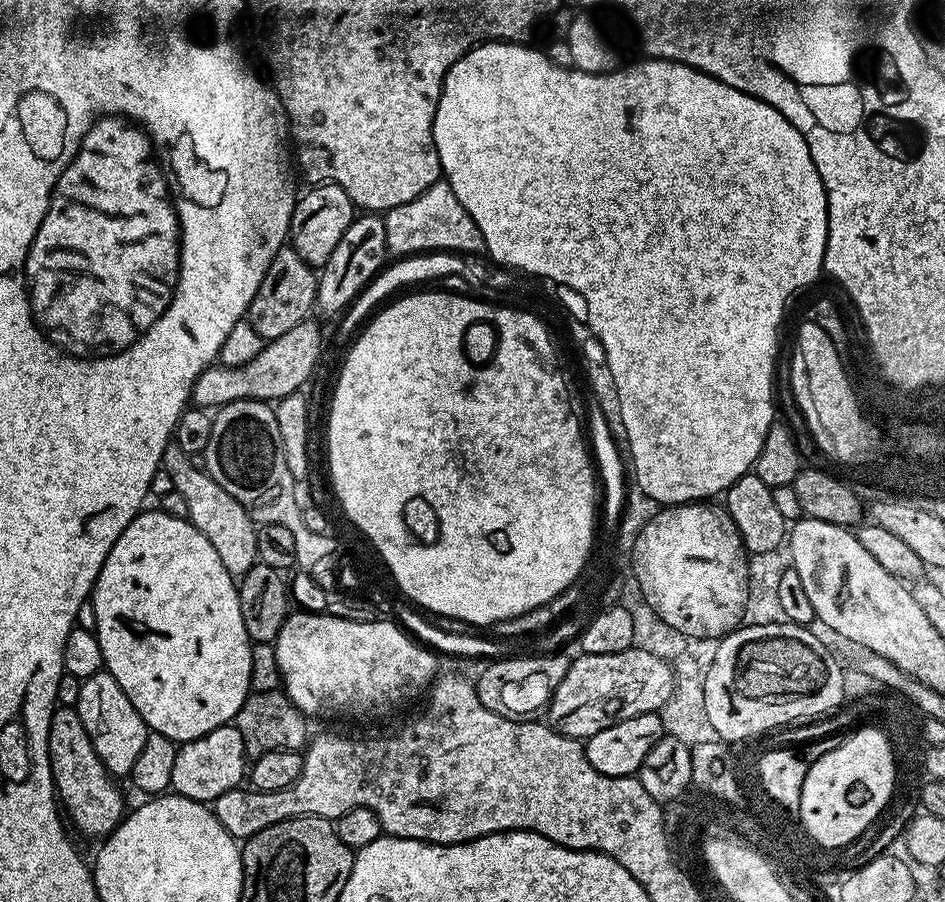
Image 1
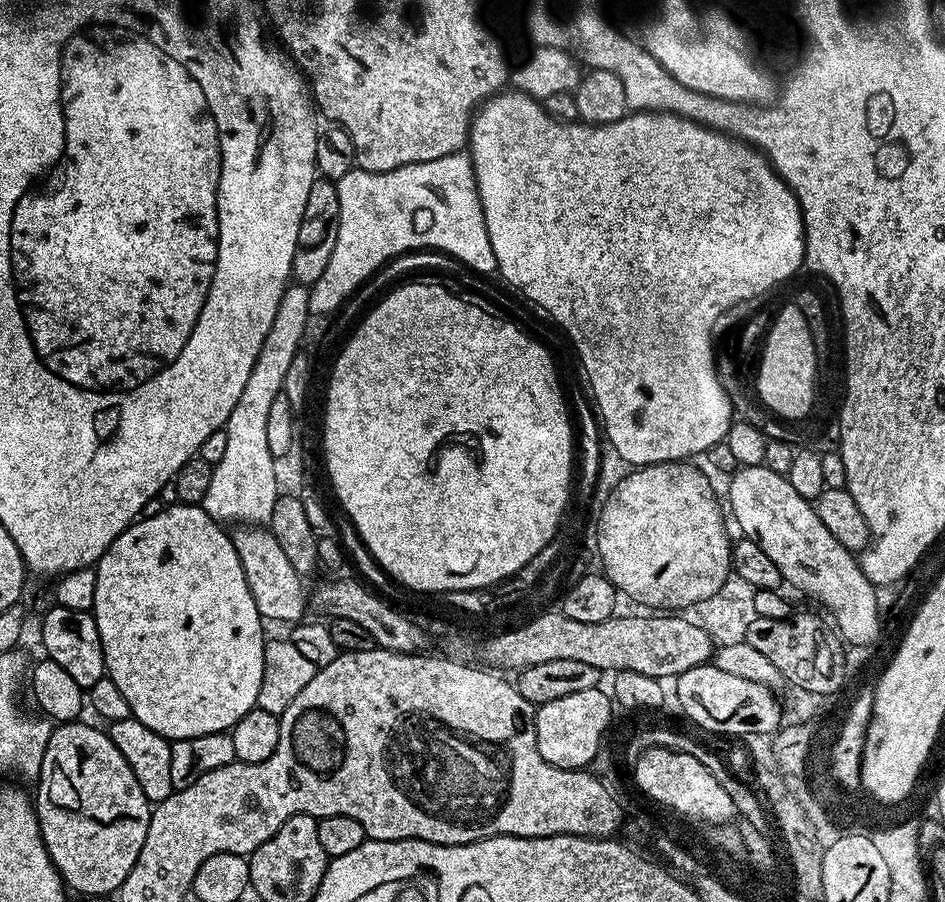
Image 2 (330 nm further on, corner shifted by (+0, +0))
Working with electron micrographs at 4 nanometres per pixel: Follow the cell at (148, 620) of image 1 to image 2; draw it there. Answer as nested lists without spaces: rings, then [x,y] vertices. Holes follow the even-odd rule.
[[[172,502],[161,512],[153,516],[137,519],[124,533],[102,554],[97,564],[96,585],[94,586],[94,602],[90,609],[98,626],[98,638],[102,642],[104,670],[107,679],[122,690],[126,702],[130,702],[131,719],[142,722],[142,726],[150,726],[159,736],[169,740],[185,740],[198,738],[202,734],[228,732],[250,709],[256,707],[258,686],[262,686],[262,670],[264,669],[264,636],[265,621],[258,614],[258,606],[254,606],[254,598],[250,594],[250,586],[246,586],[246,574],[242,570],[242,562],[238,562],[238,554],[232,545],[232,537],[223,532],[221,521],[215,520],[210,513],[199,504],[183,504]]]

